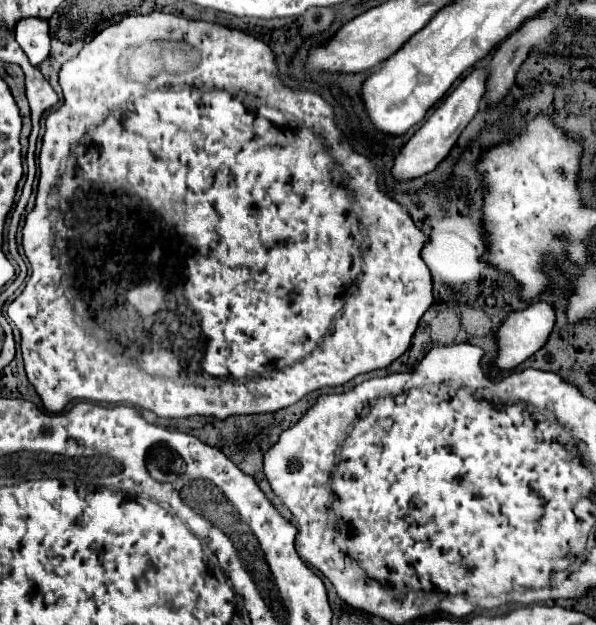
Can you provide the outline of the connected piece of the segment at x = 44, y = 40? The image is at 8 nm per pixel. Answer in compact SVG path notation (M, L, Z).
M24 18L16 24L16 42L22 46L32 66L40 66L50 56L50 40L46 18Z

